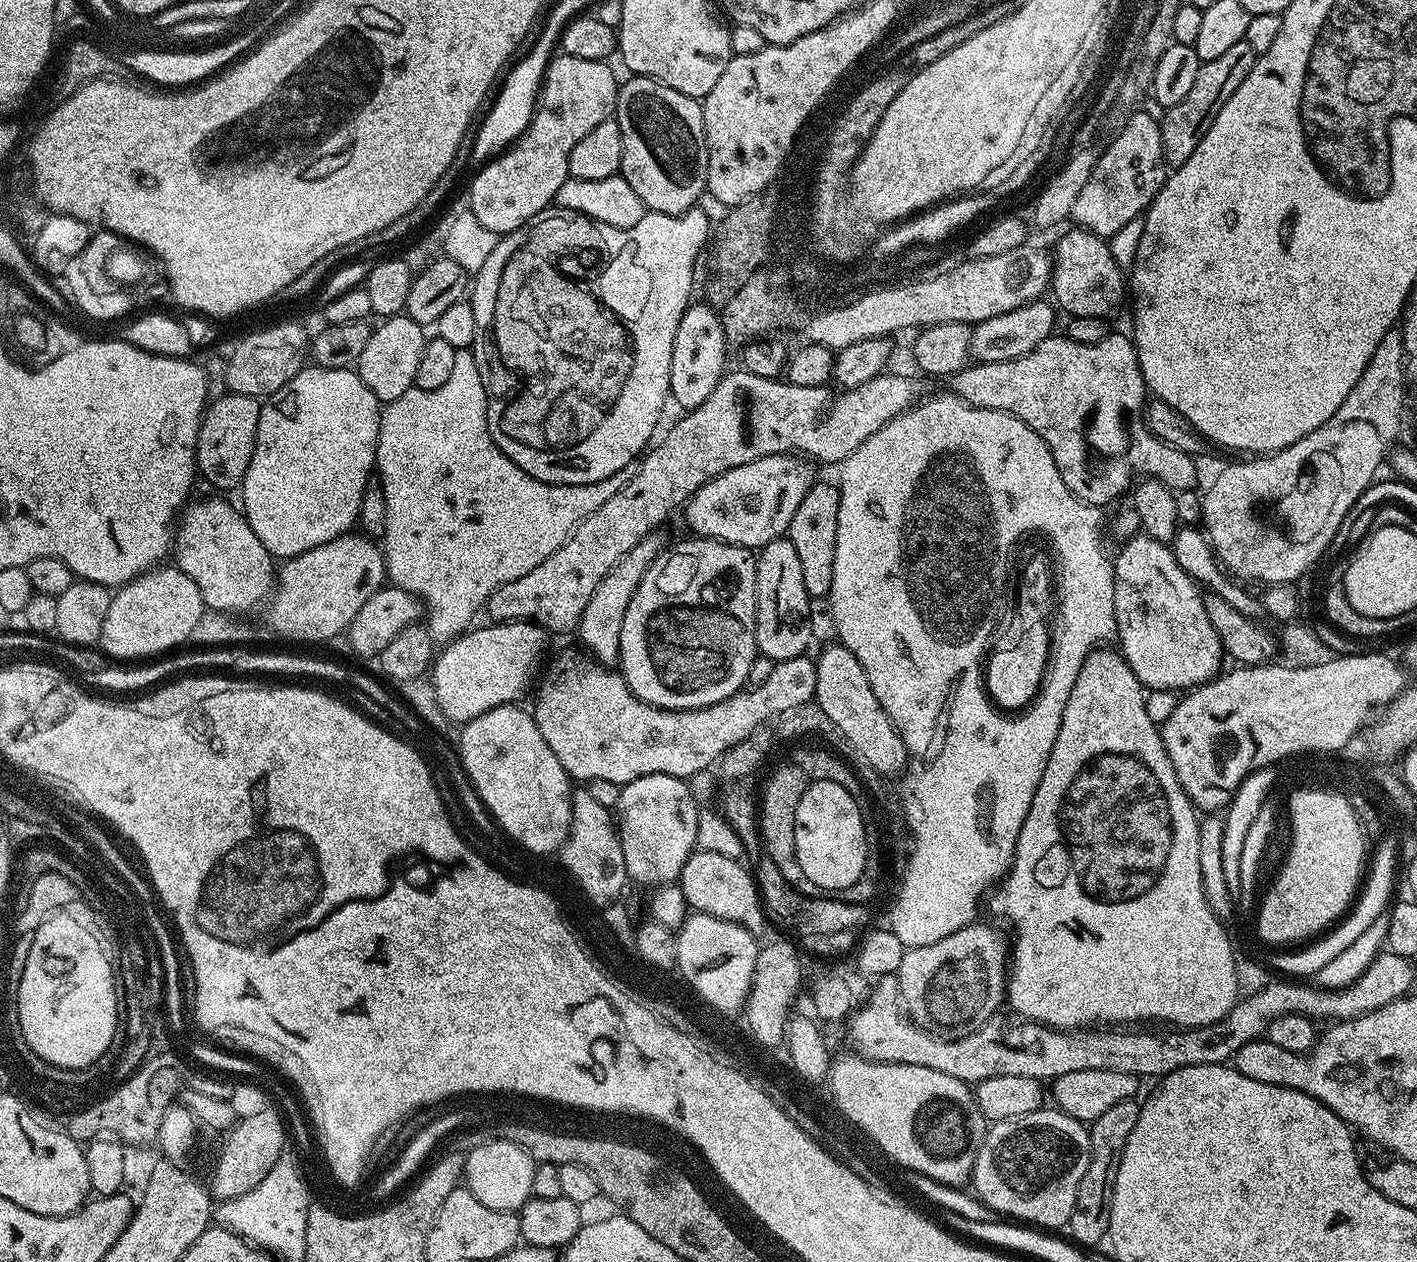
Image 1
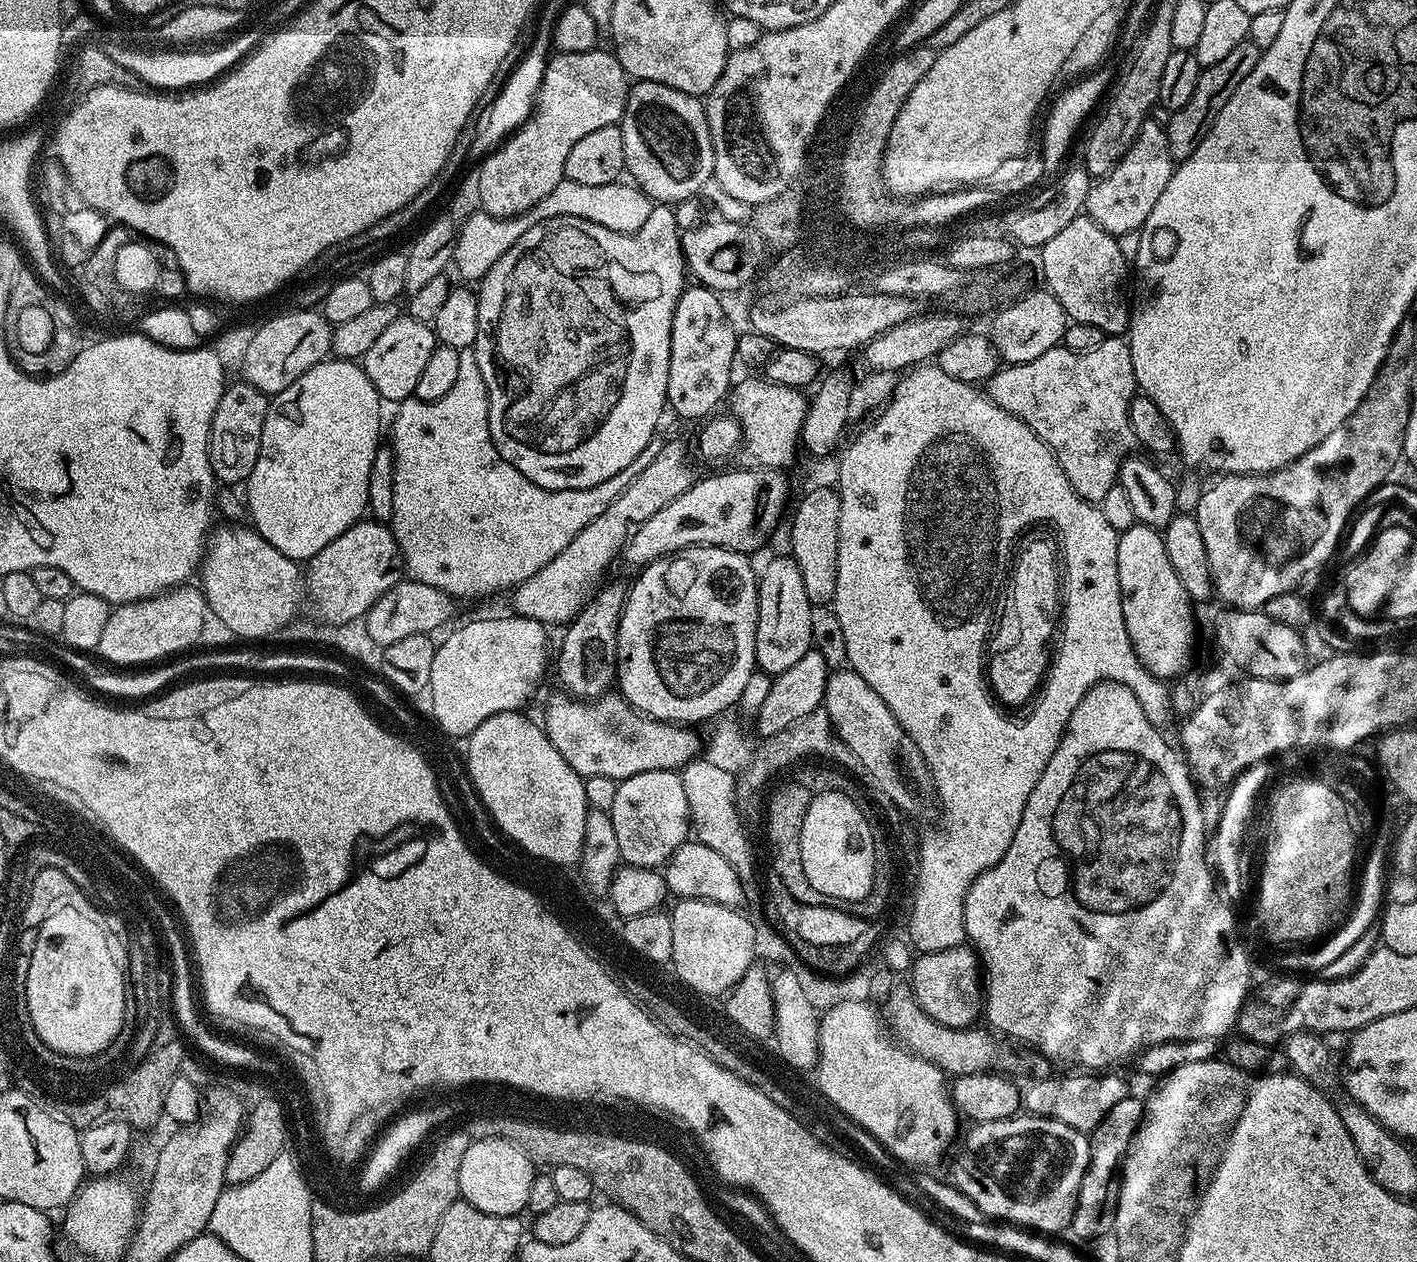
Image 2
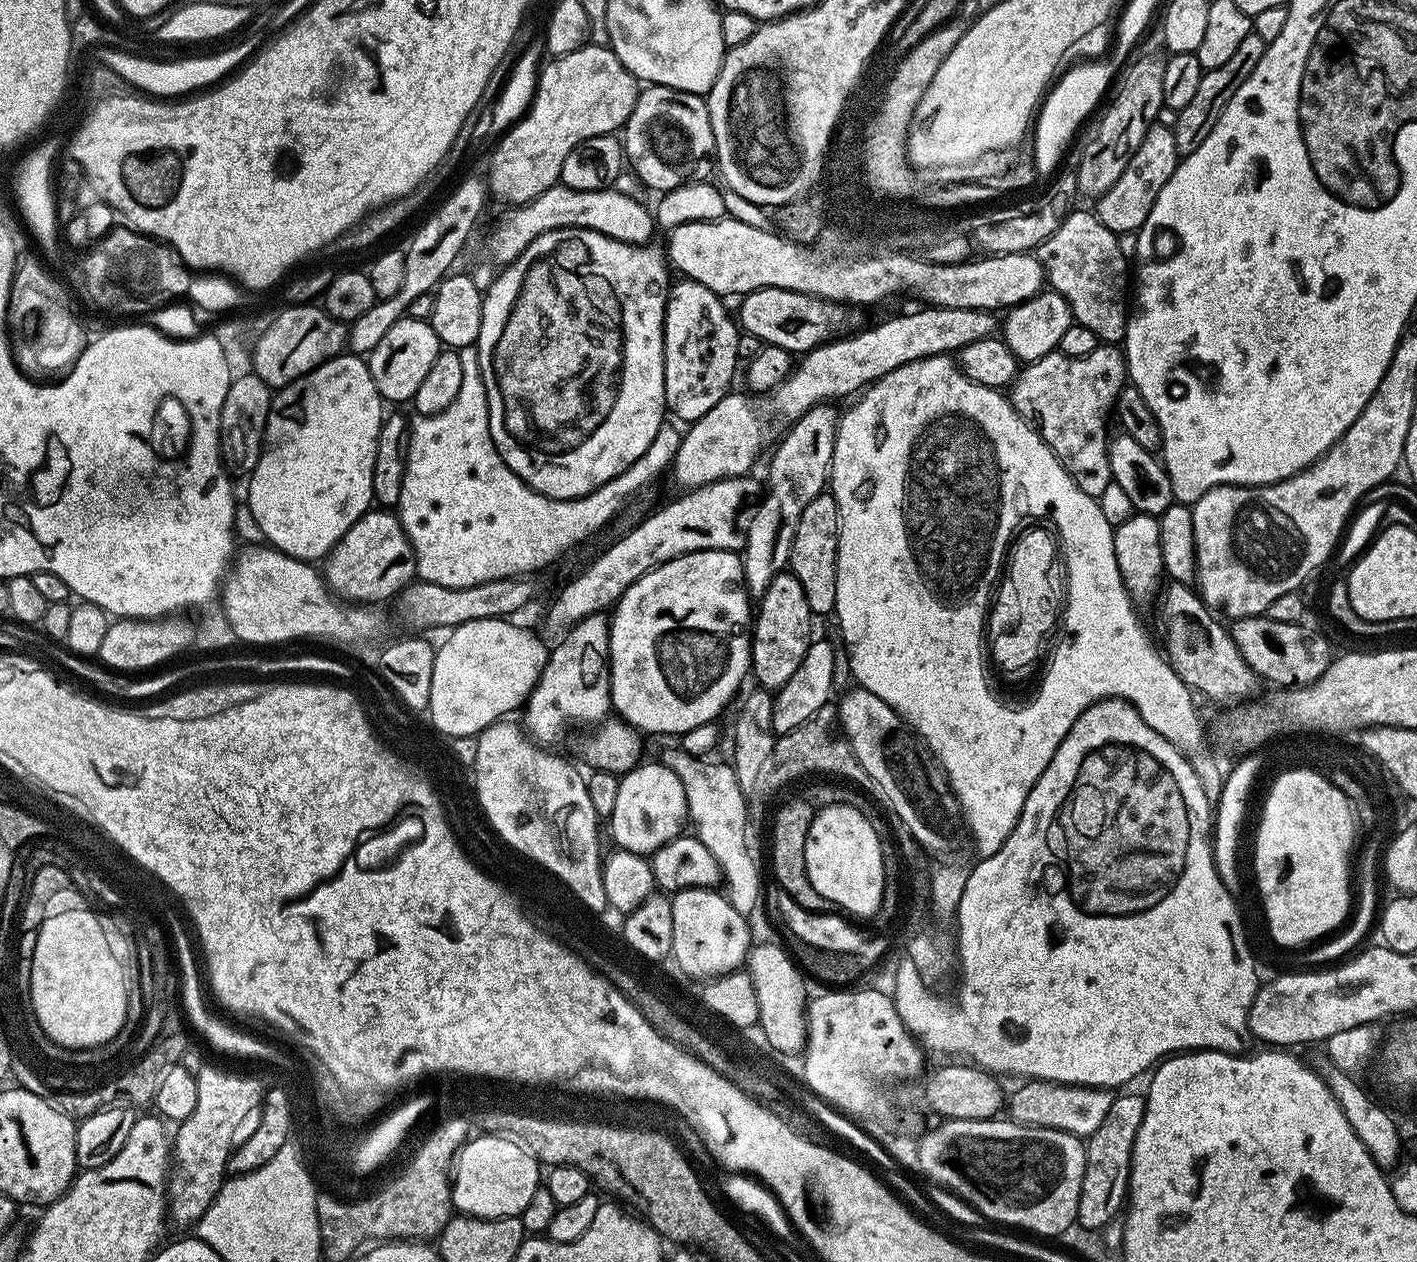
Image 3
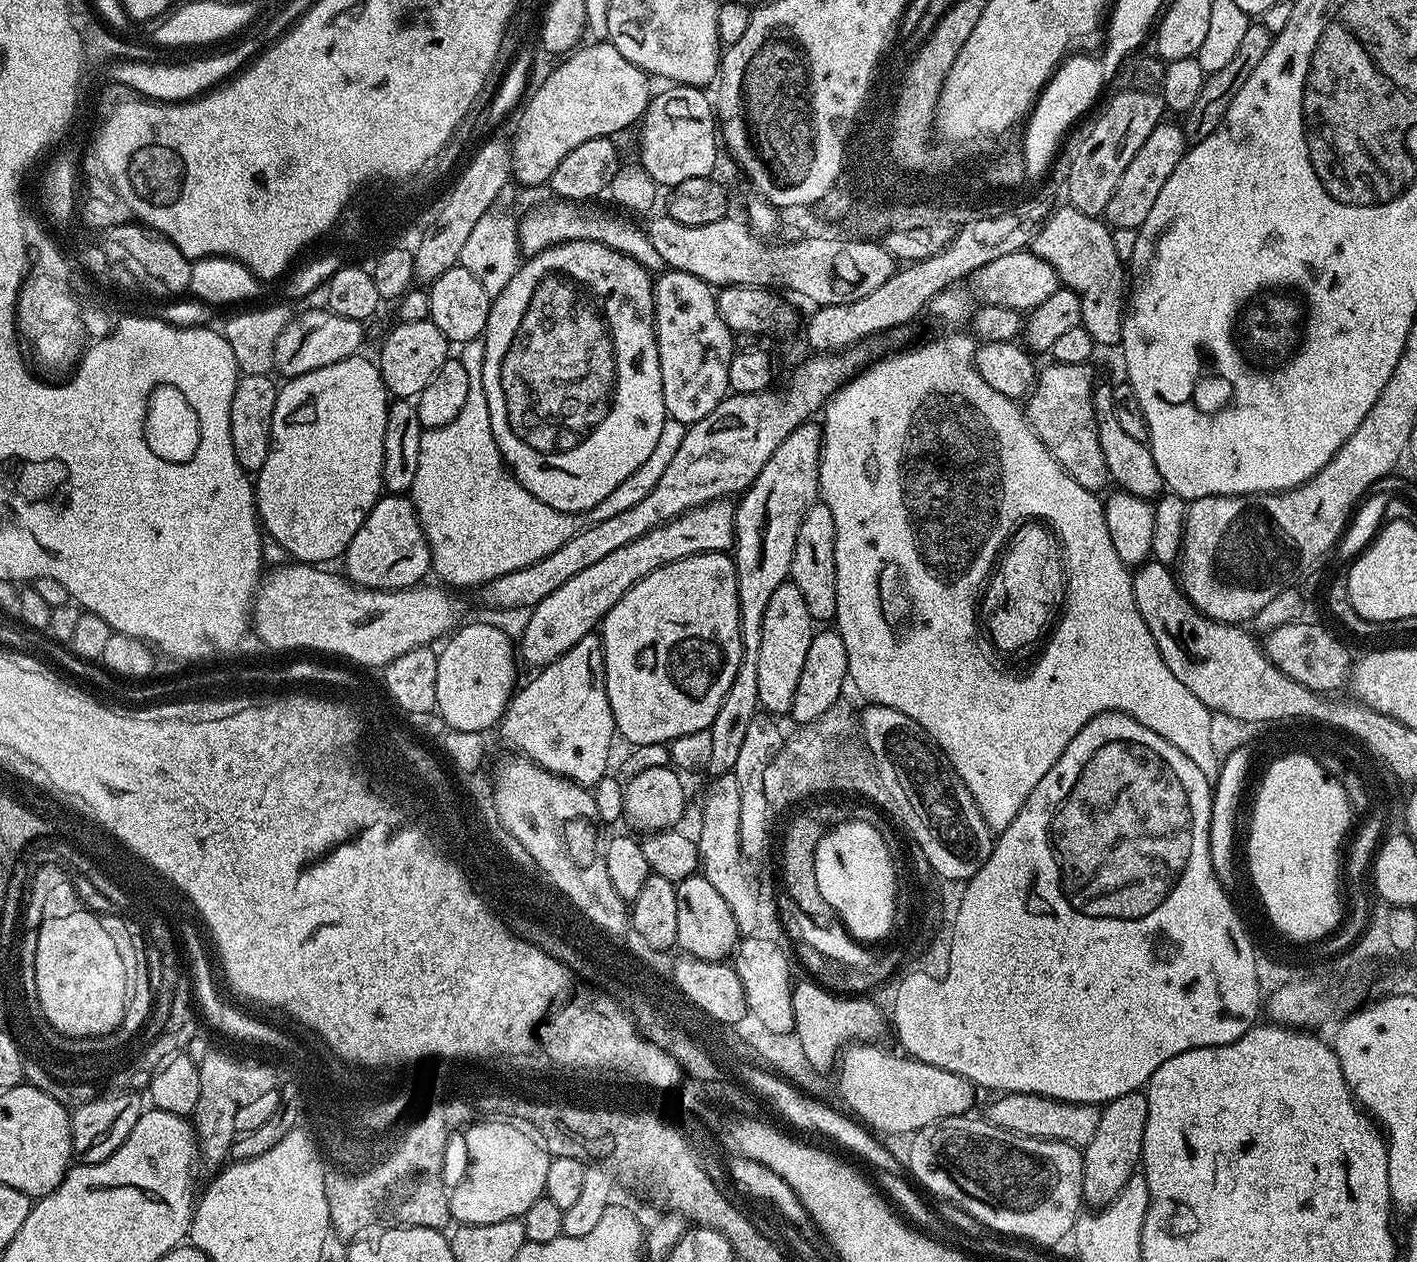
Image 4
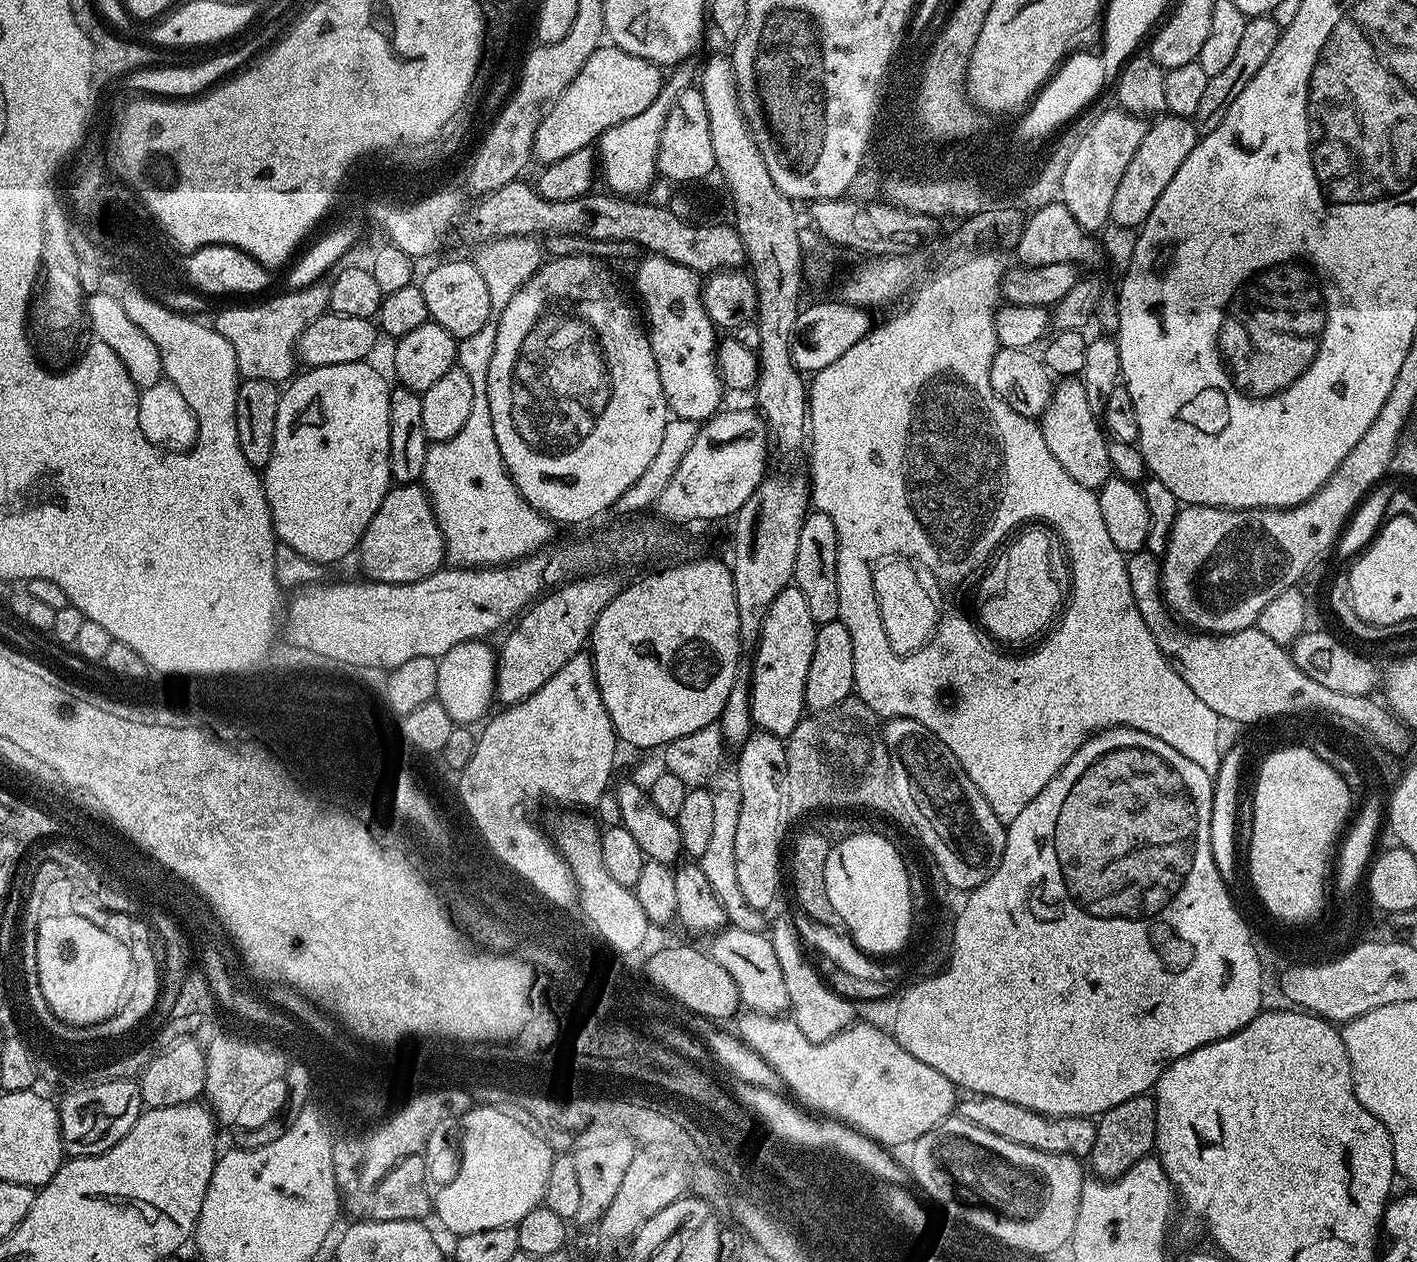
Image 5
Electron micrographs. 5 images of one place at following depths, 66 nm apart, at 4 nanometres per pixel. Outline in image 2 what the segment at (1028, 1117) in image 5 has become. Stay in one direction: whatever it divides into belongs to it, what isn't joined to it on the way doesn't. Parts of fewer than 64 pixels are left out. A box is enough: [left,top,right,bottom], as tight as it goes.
[1022,1074,1130,1134]

